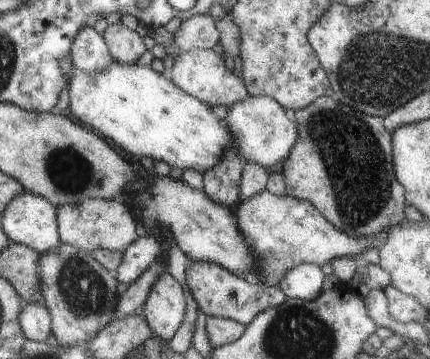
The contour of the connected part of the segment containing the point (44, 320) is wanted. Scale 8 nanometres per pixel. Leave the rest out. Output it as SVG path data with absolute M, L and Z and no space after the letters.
M41 302L27 303L22 307L19 319L27 340L45 341L52 331L52 315Z

